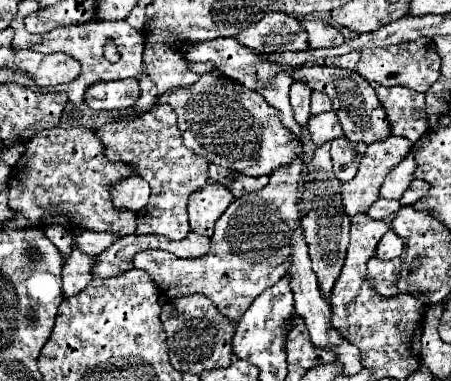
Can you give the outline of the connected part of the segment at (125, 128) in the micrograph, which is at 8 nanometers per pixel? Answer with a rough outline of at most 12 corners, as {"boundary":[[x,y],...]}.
{"boundary":[[174,110],[108,122],[110,162],[152,188],[136,234],[184,240],[208,160],[182,144]]}

